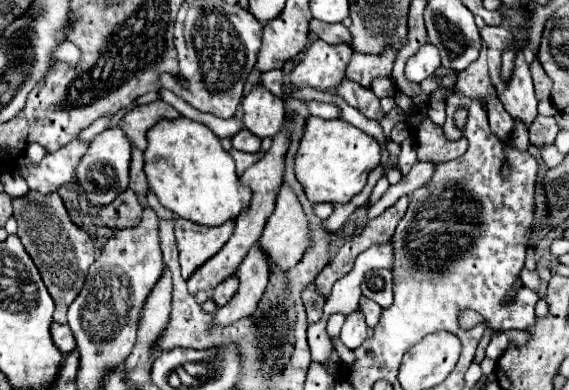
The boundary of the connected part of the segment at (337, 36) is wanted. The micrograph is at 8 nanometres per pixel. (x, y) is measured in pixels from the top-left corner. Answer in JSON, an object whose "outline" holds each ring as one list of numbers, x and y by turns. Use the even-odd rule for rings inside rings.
{"outline":[[312,18,308,26,310,26,310,32,314,32,318,38,322,38,328,44,338,44,338,42,350,44,350,32,342,24,328,24]]}

